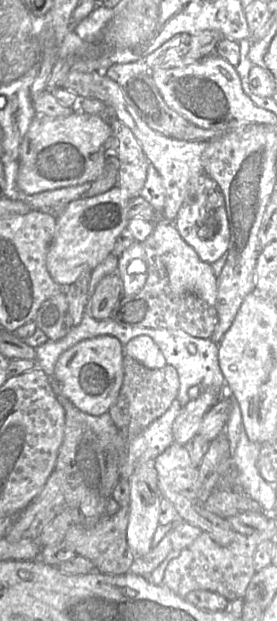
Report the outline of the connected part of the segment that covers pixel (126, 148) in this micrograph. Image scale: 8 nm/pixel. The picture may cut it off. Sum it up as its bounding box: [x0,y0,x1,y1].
[105,121,146,163]

